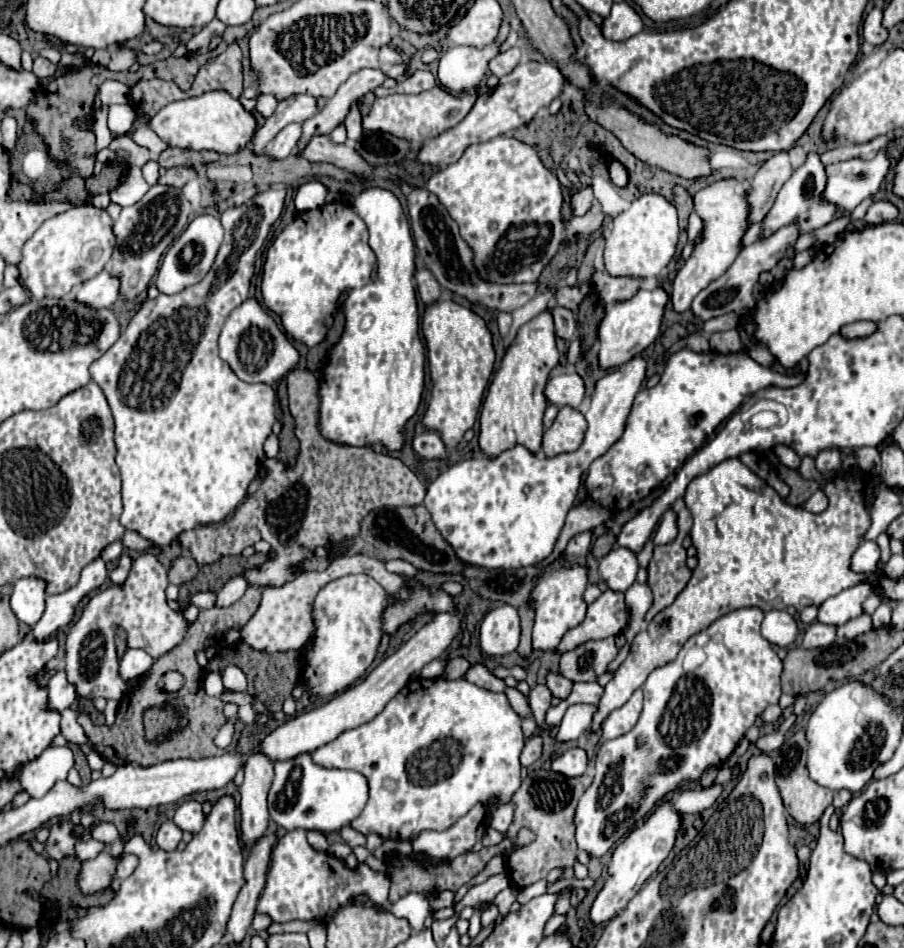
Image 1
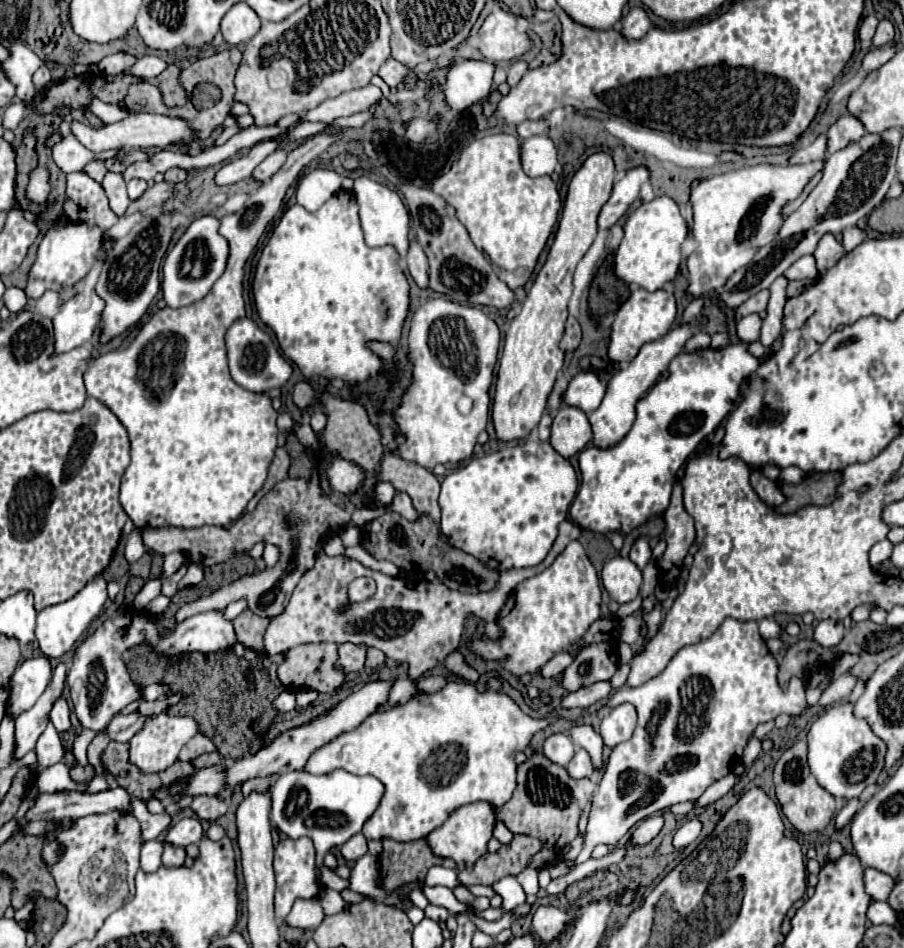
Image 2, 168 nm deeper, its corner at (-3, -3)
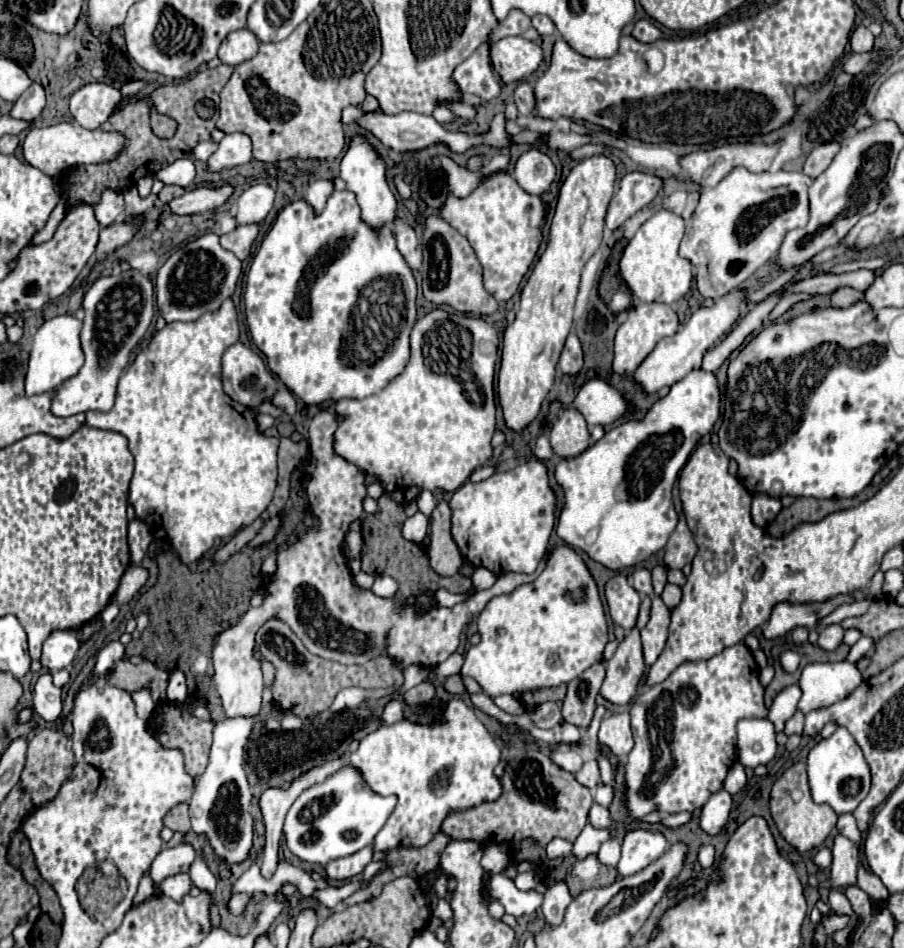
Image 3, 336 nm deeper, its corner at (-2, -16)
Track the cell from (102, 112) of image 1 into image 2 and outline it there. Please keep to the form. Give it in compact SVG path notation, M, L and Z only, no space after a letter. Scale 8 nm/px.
M75 171L67 175L67 199L61 221L81 221L109 229L117 223L117 217L109 209L109 199L101 183L93 181L85 171Z

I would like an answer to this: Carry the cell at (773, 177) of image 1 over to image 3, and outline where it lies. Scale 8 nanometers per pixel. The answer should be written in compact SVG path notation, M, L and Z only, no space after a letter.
M828 142L828 144L814 148L804 164L804 174L808 174L810 178L816 178L818 174L822 174L828 168L828 164L834 160L838 150L840 150L838 142Z

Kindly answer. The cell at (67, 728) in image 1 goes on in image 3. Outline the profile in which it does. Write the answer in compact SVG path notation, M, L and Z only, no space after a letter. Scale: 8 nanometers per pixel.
M40 674L40 678L34 684L34 708L36 712L46 720L54 722L62 714L62 696L60 688L52 684L52 674Z

